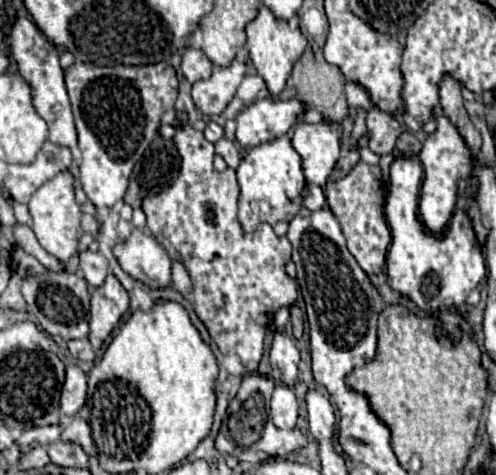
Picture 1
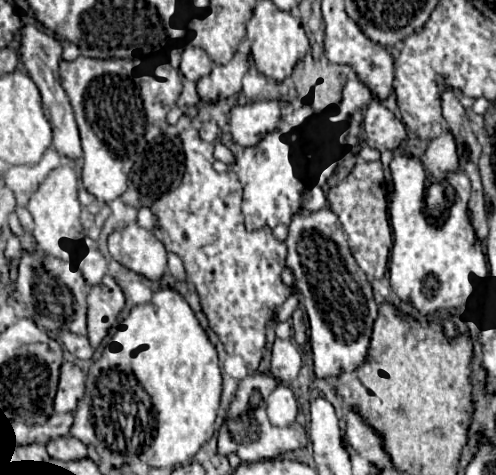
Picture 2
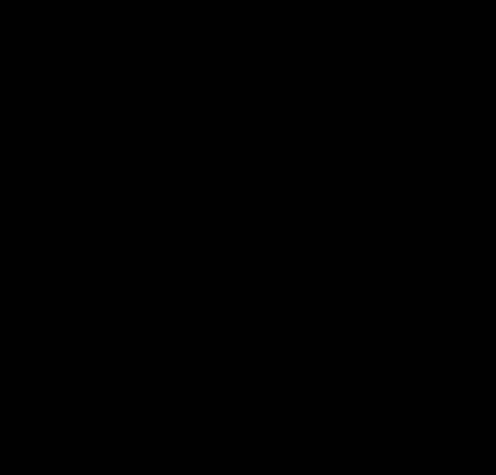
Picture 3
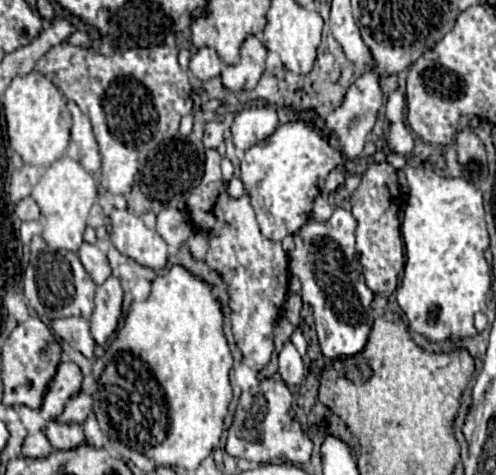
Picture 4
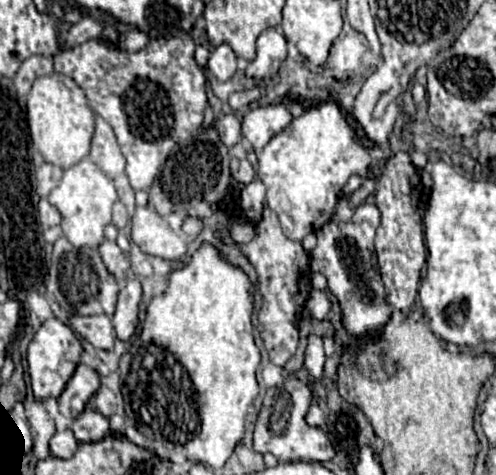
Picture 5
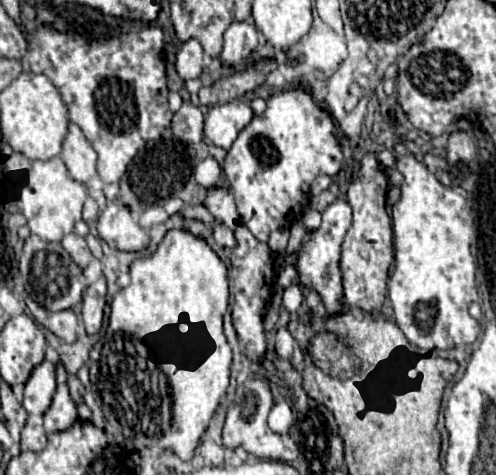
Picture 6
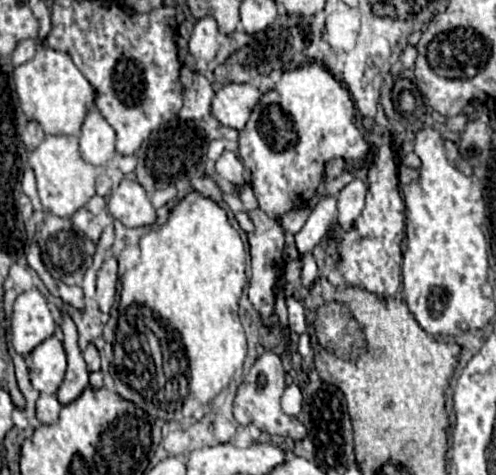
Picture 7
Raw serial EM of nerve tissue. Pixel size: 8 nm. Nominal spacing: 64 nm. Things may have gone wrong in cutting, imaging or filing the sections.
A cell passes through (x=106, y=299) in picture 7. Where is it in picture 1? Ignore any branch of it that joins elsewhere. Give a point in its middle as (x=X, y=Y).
(x=110, y=303)

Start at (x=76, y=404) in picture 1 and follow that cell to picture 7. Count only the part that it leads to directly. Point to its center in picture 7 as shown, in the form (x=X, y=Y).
(x=47, y=371)

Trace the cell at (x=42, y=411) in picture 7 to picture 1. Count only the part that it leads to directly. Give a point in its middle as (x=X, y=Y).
(x=37, y=458)

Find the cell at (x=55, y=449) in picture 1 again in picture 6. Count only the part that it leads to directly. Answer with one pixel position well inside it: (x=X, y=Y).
(x=63, y=413)

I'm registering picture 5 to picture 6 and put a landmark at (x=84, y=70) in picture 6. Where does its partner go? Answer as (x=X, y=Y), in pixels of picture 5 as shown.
(x=115, y=73)

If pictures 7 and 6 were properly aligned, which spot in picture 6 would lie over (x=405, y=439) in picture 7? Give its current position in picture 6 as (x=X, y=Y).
(x=393, y=459)

